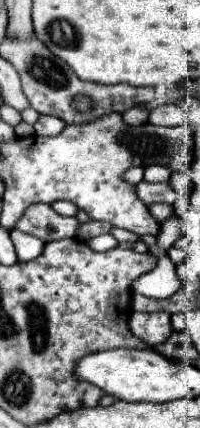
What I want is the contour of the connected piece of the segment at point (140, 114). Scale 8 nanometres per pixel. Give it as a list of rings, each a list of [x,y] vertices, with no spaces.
[[[131,108],[131,110],[127,110],[125,114],[123,114],[123,118],[125,118],[125,122],[127,124],[131,124],[131,126],[137,126],[137,124],[143,124],[143,122],[147,122],[147,118],[149,118],[149,110],[147,108]]]

